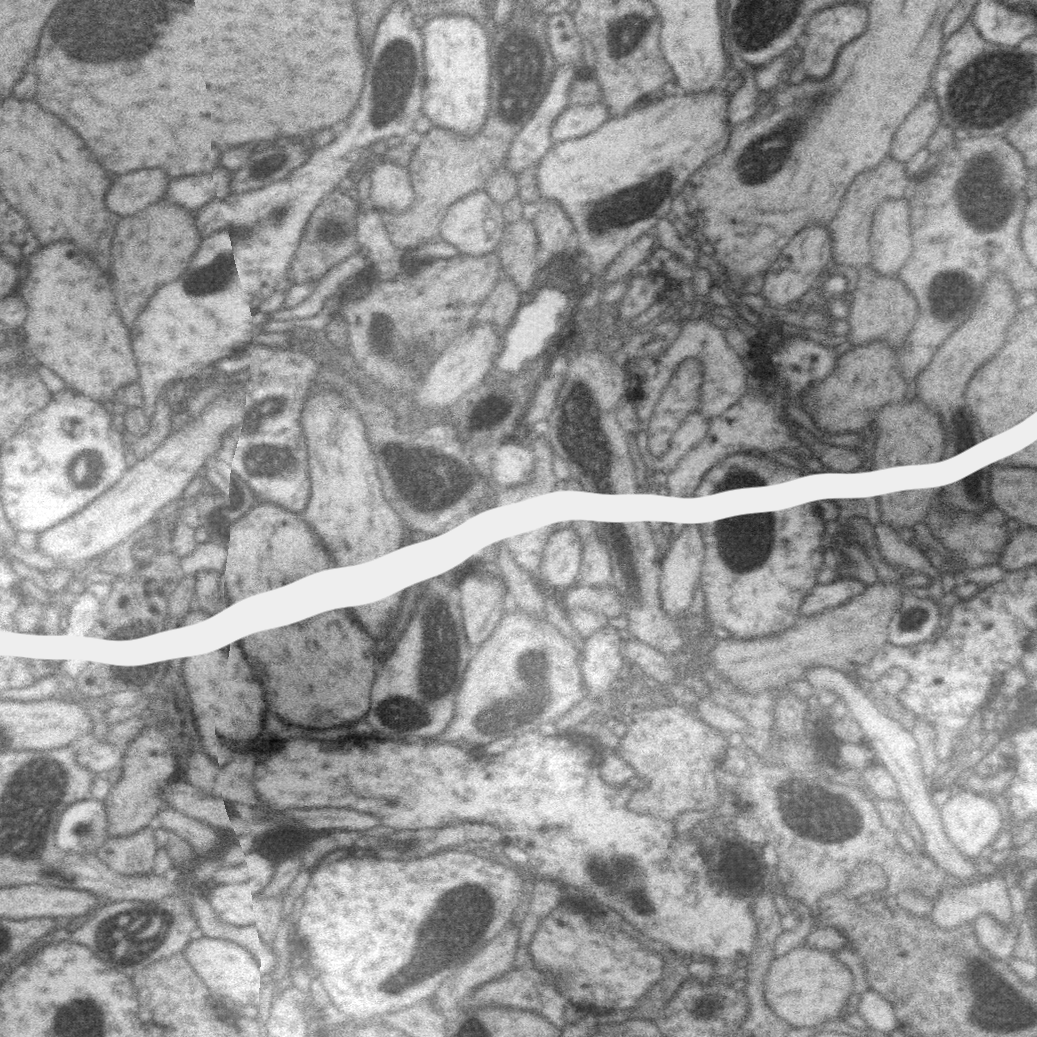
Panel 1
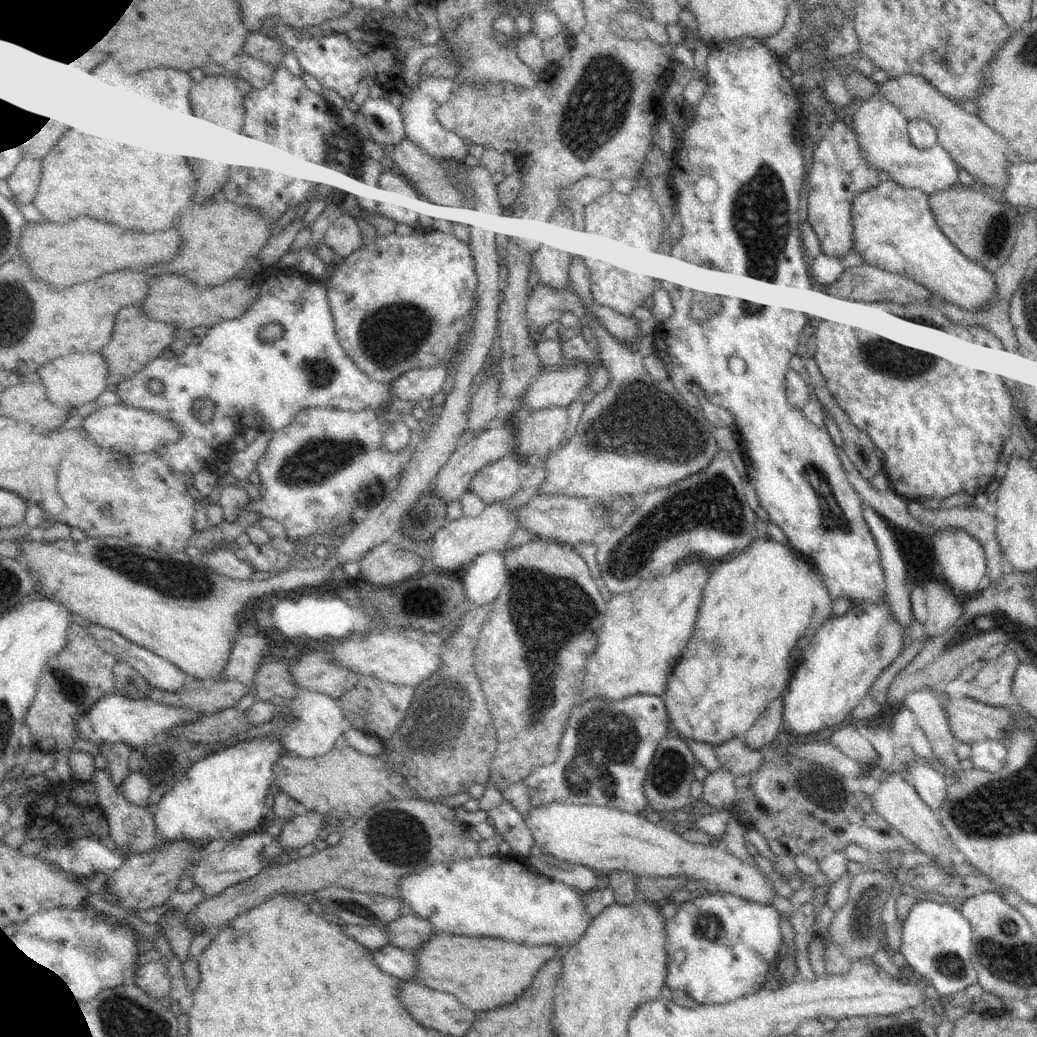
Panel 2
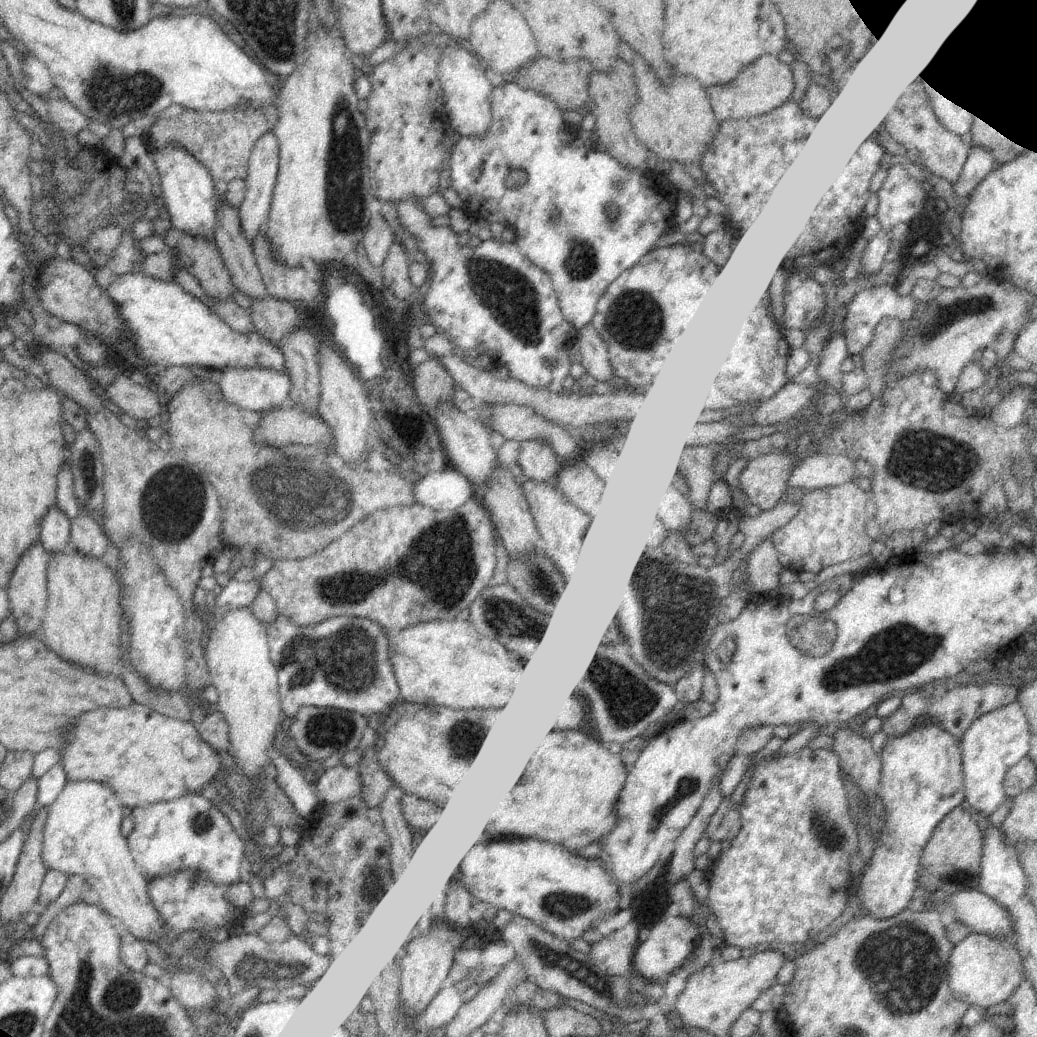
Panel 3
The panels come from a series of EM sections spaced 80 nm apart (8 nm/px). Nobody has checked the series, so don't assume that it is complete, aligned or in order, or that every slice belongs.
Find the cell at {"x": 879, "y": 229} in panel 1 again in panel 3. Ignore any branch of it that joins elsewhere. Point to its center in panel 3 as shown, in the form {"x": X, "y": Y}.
{"x": 500, "y": 36}

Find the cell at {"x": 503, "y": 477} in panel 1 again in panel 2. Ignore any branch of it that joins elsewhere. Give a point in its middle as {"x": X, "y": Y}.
{"x": 484, "y": 578}

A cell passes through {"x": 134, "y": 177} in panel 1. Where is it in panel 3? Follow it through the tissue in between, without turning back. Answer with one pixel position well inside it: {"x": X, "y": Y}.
{"x": 28, "y": 592}

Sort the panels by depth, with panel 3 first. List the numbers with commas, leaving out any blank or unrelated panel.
3, 2, 1

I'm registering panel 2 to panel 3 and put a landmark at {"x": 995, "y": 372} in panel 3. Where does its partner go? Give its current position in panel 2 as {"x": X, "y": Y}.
{"x": 528, "y": 25}

